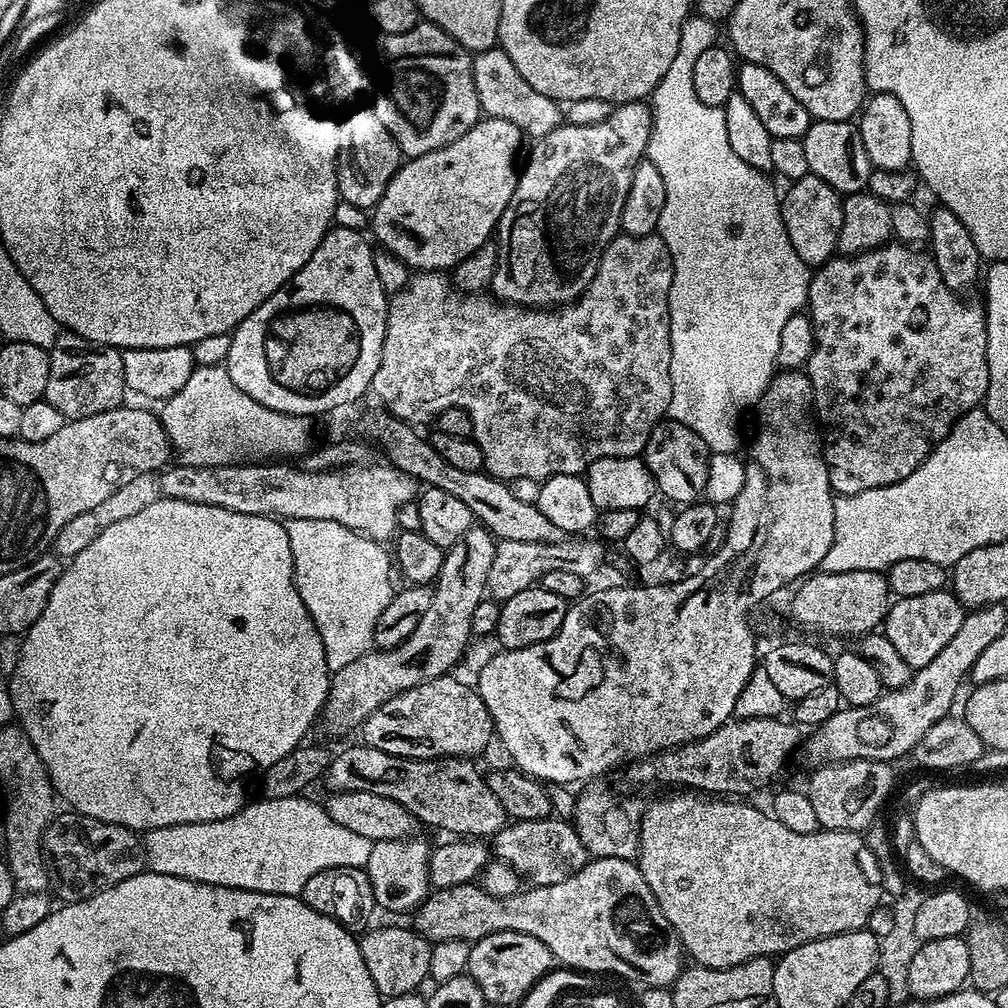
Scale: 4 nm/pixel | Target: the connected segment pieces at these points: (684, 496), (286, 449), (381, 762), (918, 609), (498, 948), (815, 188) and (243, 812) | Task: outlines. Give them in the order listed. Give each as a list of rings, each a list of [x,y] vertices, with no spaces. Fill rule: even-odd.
[[[671,418],[657,424],[650,434],[642,453],[645,466],[650,470],[656,492],[673,500],[676,506],[692,506],[699,496],[705,495],[710,471],[710,453],[706,442],[686,426]]]
[[[196,366],[186,386],[174,397],[170,397],[159,405],[158,415],[179,463],[195,468],[247,464],[260,462],[265,458],[292,458],[288,456],[299,458],[311,452],[314,447],[313,421],[309,417],[283,416],[280,412],[262,406],[262,402],[254,402],[250,394],[242,394],[242,390],[234,386],[234,378],[230,378],[227,367],[224,366],[206,366],[205,368]]]
[[[359,746],[348,748],[331,757],[326,781],[332,792],[370,790],[382,794],[382,798],[394,798],[421,825],[452,832],[456,838],[491,838],[506,823],[502,802],[494,798],[487,779],[475,768],[473,761],[458,756],[446,756],[435,760],[411,760],[394,754],[386,754],[377,748]]]
[[[951,591],[918,594],[918,598],[899,598],[889,607],[882,631],[886,638],[890,638],[894,650],[902,654],[903,661],[915,670],[931,662],[942,646],[946,646],[946,642],[958,634],[958,626],[962,626],[965,615],[964,605]]]
[[[503,932],[490,934],[486,938],[475,941],[470,950],[468,972],[478,982],[485,1001],[492,1004],[519,1005],[525,995],[554,968],[552,951],[538,938],[530,938],[530,934]]]
[[[811,174],[791,181],[788,193],[783,193],[780,213],[790,238],[790,246],[809,266],[819,266],[837,255],[838,234],[842,230],[842,210],[844,201],[841,193],[835,192],[822,178]]]
[[[307,795],[290,798],[259,798],[245,803],[230,818],[218,818],[210,822],[194,822],[178,826],[150,828],[143,833],[144,858],[147,867],[158,874],[174,878],[186,878],[199,884],[226,886],[251,892],[300,896],[306,882],[322,870],[331,868],[364,868],[370,858],[373,841],[353,834],[346,826],[338,826],[324,809],[323,803],[307,800]]]

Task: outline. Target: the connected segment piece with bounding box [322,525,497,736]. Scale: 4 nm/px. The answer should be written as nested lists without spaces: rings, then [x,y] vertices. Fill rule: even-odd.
[[[483,525],[469,528],[463,540],[445,551],[444,561],[432,588],[430,607],[426,614],[422,614],[418,626],[414,626],[414,634],[410,634],[410,638],[398,646],[367,652],[362,658],[342,666],[342,670],[331,673],[322,724],[334,735],[340,736],[355,728],[357,731],[382,702],[453,671],[452,667],[467,648],[468,640],[473,639],[470,618],[478,602],[485,599],[488,574],[496,557],[496,545],[495,537]]]

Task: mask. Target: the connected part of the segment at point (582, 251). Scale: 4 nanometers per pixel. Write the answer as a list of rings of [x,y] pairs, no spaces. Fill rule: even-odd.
[[[637,102],[634,104],[617,104],[612,109],[612,113],[610,114],[610,118],[606,118],[602,122],[594,122],[594,126],[574,126],[573,124],[569,124],[567,122],[561,123],[559,128],[555,128],[553,132],[550,134],[546,134],[545,136],[539,137],[535,141],[536,144],[532,148],[532,153],[528,156],[528,165],[523,165],[522,171],[519,173],[517,182],[516,182],[516,195],[513,196],[511,207],[514,211],[511,213],[512,216],[512,225],[508,228],[508,237],[504,240],[504,245],[501,243],[499,245],[498,251],[500,254],[500,261],[498,262],[498,266],[496,267],[496,273],[494,274],[494,278],[492,279],[492,287],[490,289],[491,295],[495,297],[497,301],[503,302],[505,304],[515,304],[521,308],[534,308],[537,310],[552,310],[557,306],[563,306],[566,304],[574,304],[577,300],[579,300],[580,296],[587,290],[591,284],[594,277],[598,274],[598,266],[602,262],[602,258],[604,257],[604,251],[608,249],[608,243],[612,240],[612,237],[617,235],[621,231],[620,227],[620,219],[622,218],[622,210],[624,209],[624,203],[626,202],[626,198],[630,194],[630,188],[632,186],[632,179],[634,178],[634,170],[640,164],[640,161],[645,159],[646,153],[648,151],[648,143],[652,138],[652,108],[649,107],[647,103]]]

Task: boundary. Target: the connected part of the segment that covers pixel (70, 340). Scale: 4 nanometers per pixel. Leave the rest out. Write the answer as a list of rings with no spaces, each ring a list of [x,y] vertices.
[[[75,334],[57,335],[48,353],[50,358],[50,379],[46,382],[44,399],[55,406],[68,420],[90,418],[90,414],[102,414],[114,410],[125,403],[126,389],[123,380],[123,351],[110,348],[106,344],[92,344],[86,338]]]

